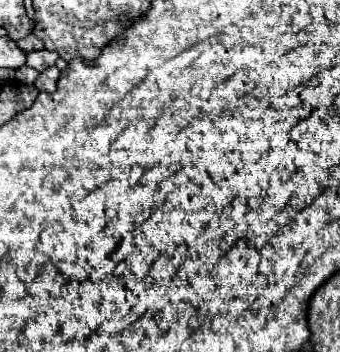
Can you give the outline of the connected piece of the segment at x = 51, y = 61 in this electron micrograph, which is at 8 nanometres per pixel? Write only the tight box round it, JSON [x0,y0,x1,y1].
[27,49,57,71]

